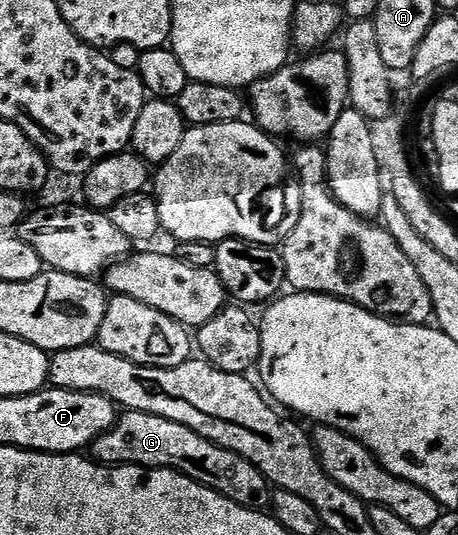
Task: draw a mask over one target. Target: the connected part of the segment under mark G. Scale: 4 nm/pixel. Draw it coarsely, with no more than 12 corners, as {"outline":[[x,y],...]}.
{"outline":[[147,411],[94,440],[102,465],[166,467],[270,507],[256,465]]}

